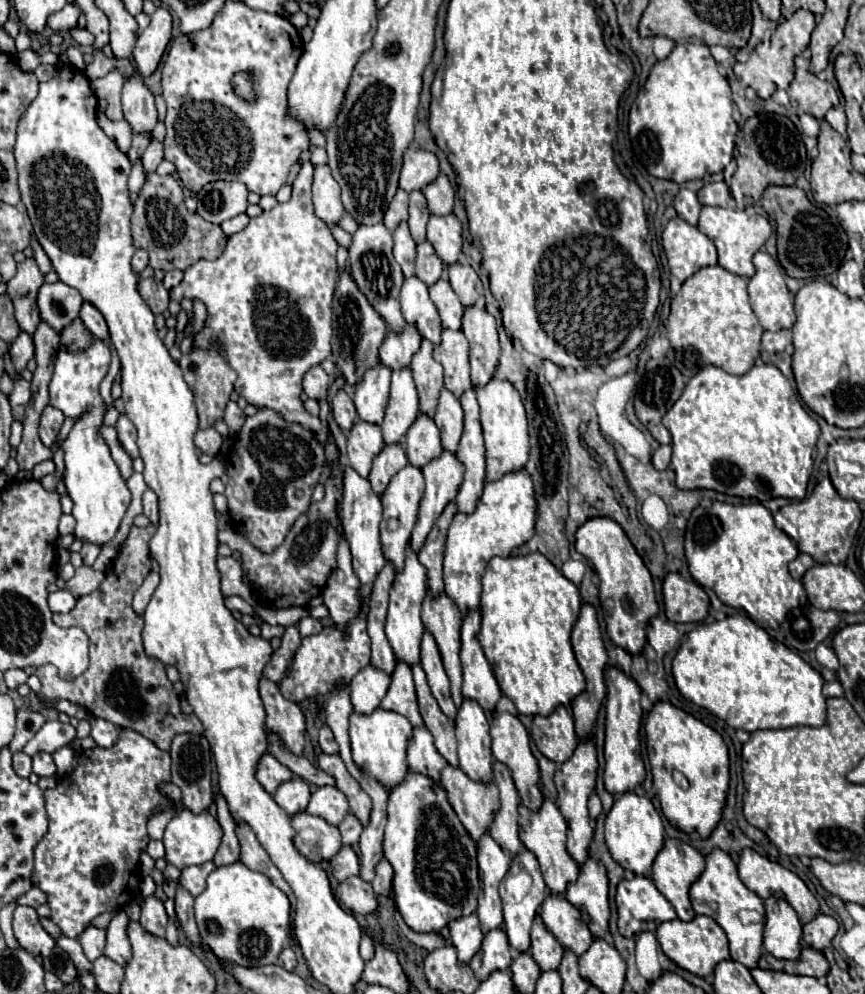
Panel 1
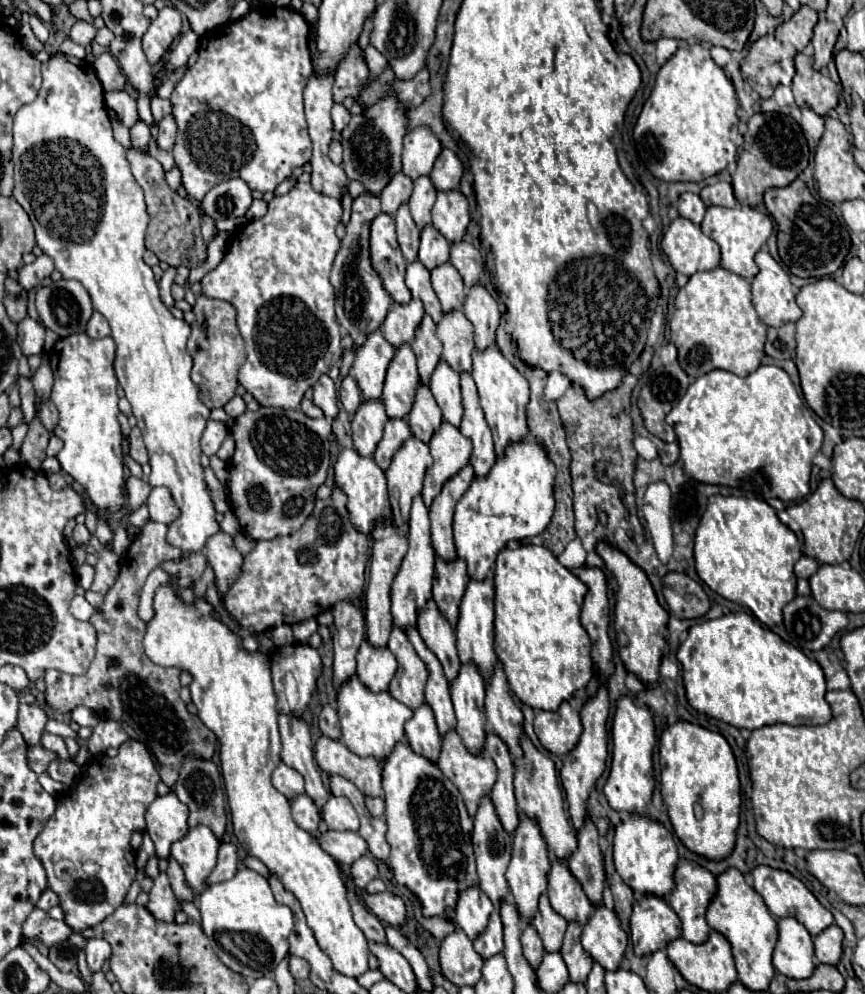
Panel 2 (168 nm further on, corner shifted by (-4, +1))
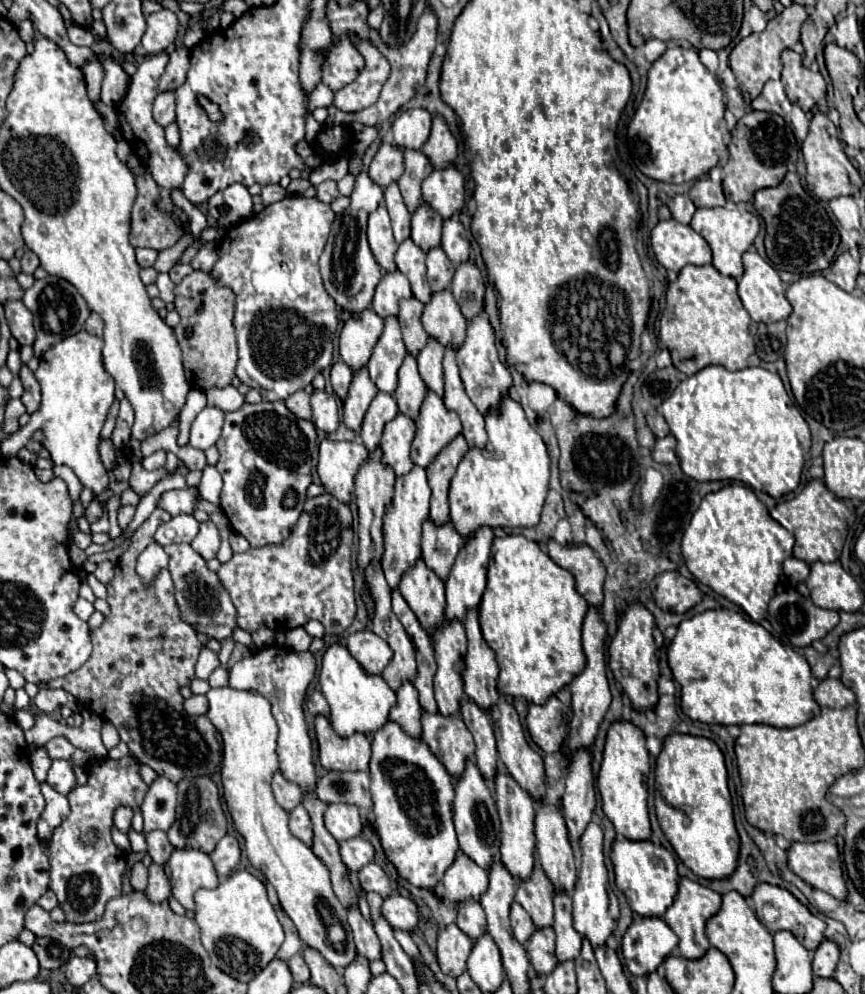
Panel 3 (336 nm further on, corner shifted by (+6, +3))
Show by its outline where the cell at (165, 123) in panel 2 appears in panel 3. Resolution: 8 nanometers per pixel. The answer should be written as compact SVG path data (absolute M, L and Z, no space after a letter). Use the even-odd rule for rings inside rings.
M168 91L168 93L160 93L158 97L156 97L156 101L154 101L154 121L160 125L160 127L168 127L172 121L174 121L174 117L176 117L176 113L174 113L174 95L172 95L172 91Z

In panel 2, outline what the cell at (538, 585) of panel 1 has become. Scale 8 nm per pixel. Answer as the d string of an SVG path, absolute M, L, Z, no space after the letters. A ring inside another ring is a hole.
M520 545L516 549L504 547L498 553L494 565L494 585L496 585L496 639L494 651L504 663L504 673L508 677L510 691L534 711L556 711L562 701L570 699L576 689L584 689L592 679L592 643L588 633L580 623L582 599L588 591L574 573L570 573L560 561L542 545Z

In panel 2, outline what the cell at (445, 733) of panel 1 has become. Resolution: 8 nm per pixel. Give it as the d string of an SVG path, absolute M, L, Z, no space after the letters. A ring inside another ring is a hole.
M408 627L406 633L408 633L416 653L420 655L420 659L426 663L426 667L430 671L430 677L428 677L428 683L426 683L426 703L432 707L432 711L436 715L440 735L444 735L446 731L456 727L456 717L454 717L454 707L452 707L452 701L450 701L450 687L448 687L446 675L442 671L442 665L440 665L438 657L422 641L418 629Z

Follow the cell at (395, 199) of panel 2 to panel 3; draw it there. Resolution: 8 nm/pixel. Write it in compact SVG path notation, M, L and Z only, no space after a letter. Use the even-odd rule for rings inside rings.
M380 145L368 175L370 179L380 185L382 189L386 189L390 183L398 181L400 175L404 173L404 159L402 159L402 151L398 147L392 145Z

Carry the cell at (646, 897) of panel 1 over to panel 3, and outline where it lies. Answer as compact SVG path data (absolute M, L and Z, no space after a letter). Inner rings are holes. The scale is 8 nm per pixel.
M636 917L630 927L624 933L622 939L622 953L626 959L626 965L630 973L634 975L646 975L650 969L658 969L658 965L664 961L666 955L670 955L678 945L676 933L668 927L668 923L660 917Z

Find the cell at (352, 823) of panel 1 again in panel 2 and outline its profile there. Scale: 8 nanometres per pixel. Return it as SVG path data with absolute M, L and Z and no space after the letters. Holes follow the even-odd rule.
M366 797L366 807L374 817L384 815L384 799L382 797Z

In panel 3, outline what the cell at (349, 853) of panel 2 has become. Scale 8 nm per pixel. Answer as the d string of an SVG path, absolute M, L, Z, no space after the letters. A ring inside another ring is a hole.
M352 837L340 843L340 855L344 865L352 873L358 873L358 869L374 861L374 847L364 837Z

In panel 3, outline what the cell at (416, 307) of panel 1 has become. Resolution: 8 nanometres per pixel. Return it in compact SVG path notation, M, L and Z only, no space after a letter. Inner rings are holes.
M410 239L400 243L400 247L396 251L396 267L398 267L398 271L408 277L414 297L420 303L426 305L430 301L432 293L430 293L430 285L426 281L424 259L426 259L426 255Z

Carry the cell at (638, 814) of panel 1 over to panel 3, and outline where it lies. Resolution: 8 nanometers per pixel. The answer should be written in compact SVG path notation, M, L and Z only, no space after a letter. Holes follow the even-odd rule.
M616 837L612 843L610 859L614 865L616 887L626 895L634 913L638 913L640 917L662 917L678 891L678 871L674 855L662 845L654 845L652 841L632 841L626 837Z

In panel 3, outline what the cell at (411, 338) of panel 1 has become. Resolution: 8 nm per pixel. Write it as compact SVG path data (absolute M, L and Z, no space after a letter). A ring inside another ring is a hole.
M388 273L382 277L382 281L378 283L376 295L372 299L372 309L382 317L396 317L398 309L400 309L400 301L402 299L410 299L412 291L410 291L410 283L408 279L400 273Z

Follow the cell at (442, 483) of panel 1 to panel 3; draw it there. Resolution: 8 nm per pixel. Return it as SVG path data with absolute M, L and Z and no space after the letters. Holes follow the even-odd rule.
M428 391L426 401L422 403L416 427L418 431L412 445L412 461L422 469L426 469L438 453L462 433L458 415L450 413L444 407L444 401L432 391Z

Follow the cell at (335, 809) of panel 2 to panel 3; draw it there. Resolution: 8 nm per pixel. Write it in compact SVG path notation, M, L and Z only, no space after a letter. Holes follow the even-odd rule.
M330 803L324 813L324 825L336 841L344 841L360 835L362 821L356 805L348 803Z

